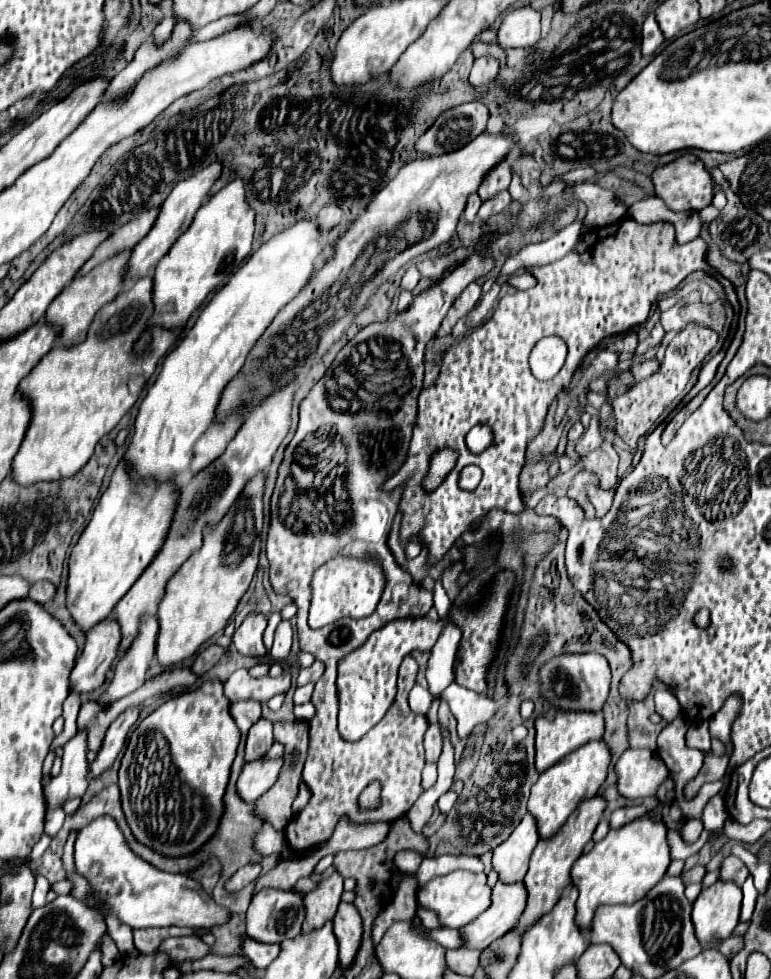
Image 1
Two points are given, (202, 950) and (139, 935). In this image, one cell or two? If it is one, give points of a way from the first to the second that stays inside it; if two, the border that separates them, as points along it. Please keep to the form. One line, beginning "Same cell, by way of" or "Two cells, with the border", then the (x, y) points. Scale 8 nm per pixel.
Two cells, with the border (158, 951), (160, 944), (163, 942), (163, 939), (185, 935), (198, 935)

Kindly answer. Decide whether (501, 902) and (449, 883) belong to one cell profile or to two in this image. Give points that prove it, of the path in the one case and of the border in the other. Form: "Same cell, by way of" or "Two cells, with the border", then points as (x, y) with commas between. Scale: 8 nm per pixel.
Two cells, with the border (457, 929), (465, 926), (468, 922), (482, 914), (484, 910), (488, 909), (489, 903), (491, 903), (491, 888)

